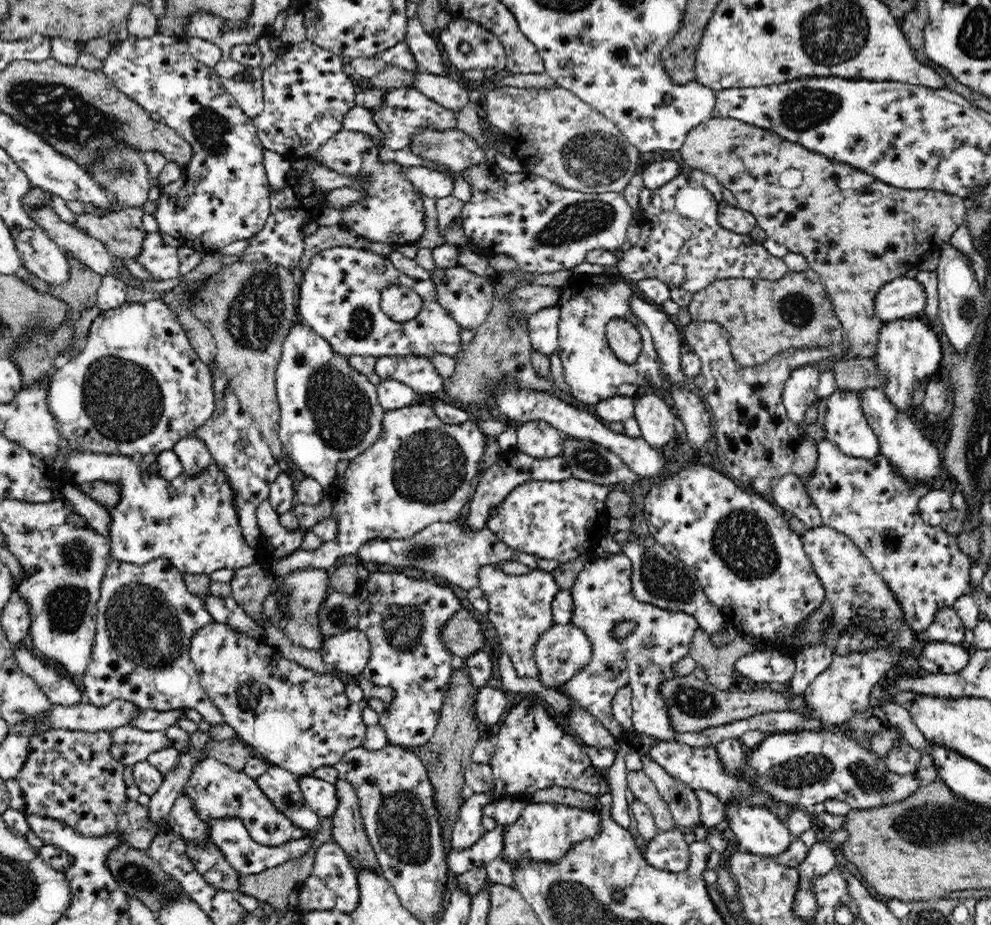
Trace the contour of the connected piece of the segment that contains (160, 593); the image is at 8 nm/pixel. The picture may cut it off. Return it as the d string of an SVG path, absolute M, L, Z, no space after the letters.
M164 558L152 560L146 565L122 563L113 560L106 567L97 602L97 632L90 662L80 678L88 700L93 705L105 707L111 700L133 702L140 709L156 711L194 708L211 726L224 724L224 717L199 681L198 671L190 659L191 638L200 628L214 622L205 609L200 596L192 594L184 582L182 572L172 567Z

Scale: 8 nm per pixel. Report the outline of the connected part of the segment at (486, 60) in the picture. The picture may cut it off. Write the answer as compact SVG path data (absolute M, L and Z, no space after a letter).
M467 19L453 20L446 28L442 29L438 40L440 41L443 53L446 53L448 63L460 75L466 70L474 70L477 68L483 71L492 69L498 74L505 73L507 55L505 49L499 42L499 39L484 29L480 23Z

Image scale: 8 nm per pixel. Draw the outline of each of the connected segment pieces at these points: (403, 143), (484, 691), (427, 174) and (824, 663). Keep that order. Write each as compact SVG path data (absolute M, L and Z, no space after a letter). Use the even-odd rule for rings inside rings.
M415 86L388 90L384 95L383 103L372 109L371 115L378 130L382 133L382 140L377 142L377 146L390 150L405 149L410 144L410 138L422 127L432 127L440 131L457 127L457 114L452 109L428 98Z
M491 685L480 688L475 694L473 713L477 722L492 728L501 720L502 714L508 712L521 698L522 694L508 695L506 692L496 690Z
M409 166L403 168L403 175L420 193L430 198L444 198L452 195L454 183L452 177L442 173L437 168L428 169L424 166Z
M823 644L803 647L795 656L794 676L788 686L792 699L803 696L808 685L830 666L833 658L833 650Z

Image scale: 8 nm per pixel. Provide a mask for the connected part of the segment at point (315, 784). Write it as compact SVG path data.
M312 775L297 777L306 803L320 818L331 817L337 807L335 784L330 784Z

